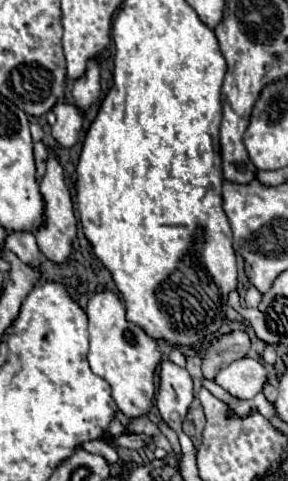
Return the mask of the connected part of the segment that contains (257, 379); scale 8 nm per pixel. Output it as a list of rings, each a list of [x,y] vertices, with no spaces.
[[[243,357],[225,367],[215,377],[215,383],[239,399],[253,399],[267,383],[267,371],[259,361]]]

